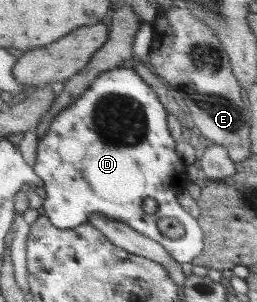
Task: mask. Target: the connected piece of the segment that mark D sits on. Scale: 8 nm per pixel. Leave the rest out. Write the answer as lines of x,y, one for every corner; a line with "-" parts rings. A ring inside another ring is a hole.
122,66
98,75
91,89
79,98
73,106
67,107
50,123
47,133
37,146
36,163
33,165
39,174
47,197
43,200
43,213
55,227
69,229
81,226
95,214
122,221
138,233
161,244
167,253
179,264
193,262
205,249
205,236
201,225
197,225
179,201
179,187
188,179
185,161
175,151
175,141
167,127
167,111
155,91
141,79
133,68
-
145,197
153,197
158,203
155,213
143,217
141,203
-
175,217
184,227
185,237
167,239
159,231
159,219

